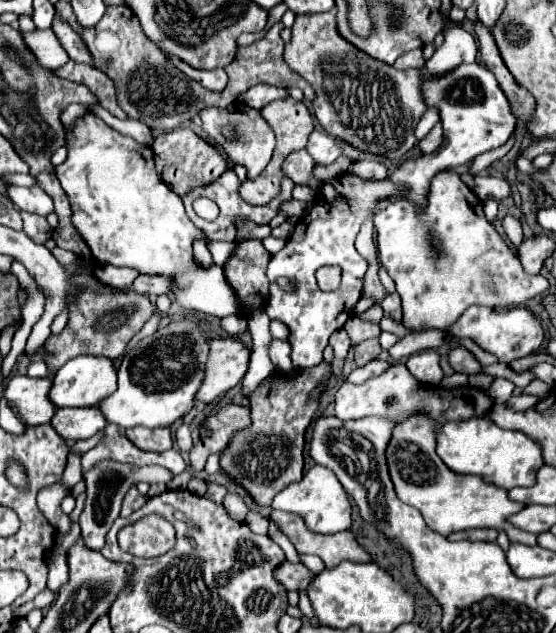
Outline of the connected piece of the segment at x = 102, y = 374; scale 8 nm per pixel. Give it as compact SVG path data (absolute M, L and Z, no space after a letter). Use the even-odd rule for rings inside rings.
M77 356L63 364L55 376L53 386L49 390L49 400L55 404L55 408L67 408L67 406L95 406L101 398L109 396L117 386L117 374L113 370L113 362L103 356Z

